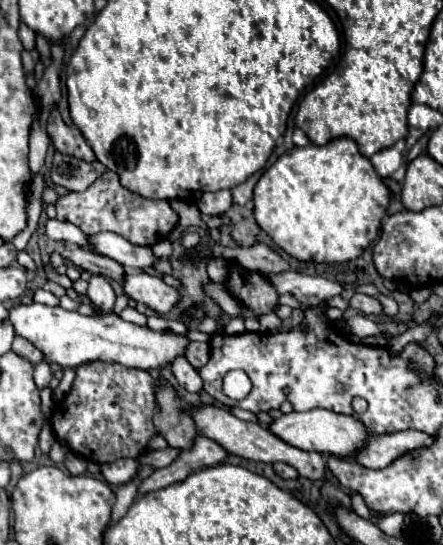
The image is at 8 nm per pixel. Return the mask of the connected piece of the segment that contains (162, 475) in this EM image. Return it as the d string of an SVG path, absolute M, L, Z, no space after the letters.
M198 435L196 441L194 441L194 447L190 451L180 453L168 467L156 469L148 479L142 481L136 499L140 499L148 491L156 491L156 489L168 487L172 483L184 481L190 471L210 467L210 465L218 465L226 459L226 455L228 453L220 445L216 445L212 439Z

